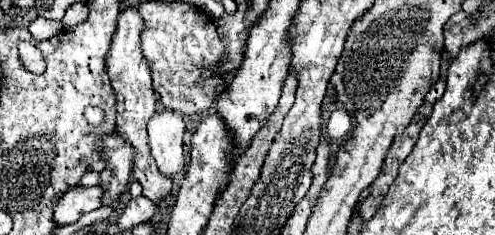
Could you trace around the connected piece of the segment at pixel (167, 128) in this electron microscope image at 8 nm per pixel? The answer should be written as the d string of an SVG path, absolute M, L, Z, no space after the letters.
M158 110L148 122L152 156L166 176L174 176L184 168L184 132L186 124L174 110Z

